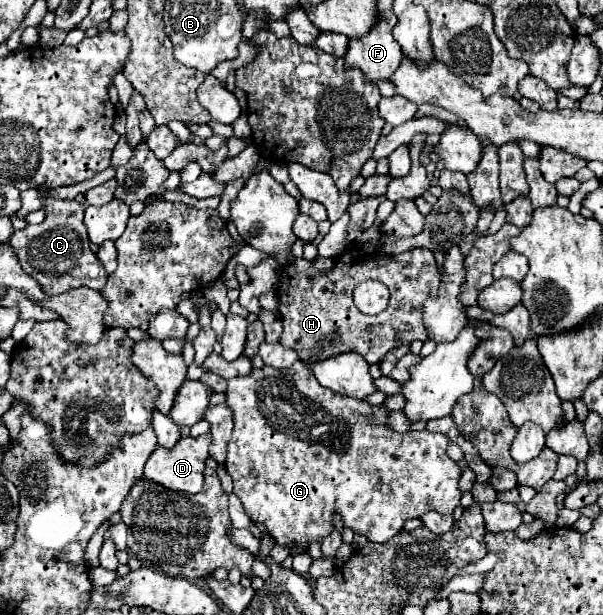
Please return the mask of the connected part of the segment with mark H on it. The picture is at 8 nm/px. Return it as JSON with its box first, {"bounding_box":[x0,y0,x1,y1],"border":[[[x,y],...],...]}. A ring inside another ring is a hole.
{"bounding_box":[275,245,437,365],"border":[[[349,245],[333,269],[325,273],[319,273],[311,261],[299,257],[283,269],[275,289],[283,323],[279,343],[295,349],[305,363],[323,361],[349,351],[363,355],[369,365],[379,363],[393,347],[427,339],[425,327],[421,327],[421,299],[429,295],[429,287],[437,287],[437,263],[429,249],[411,249],[391,257],[365,255],[365,249],[359,245]],[[367,279],[381,281],[391,293],[389,307],[379,315],[363,315],[353,305],[353,287]]]}

